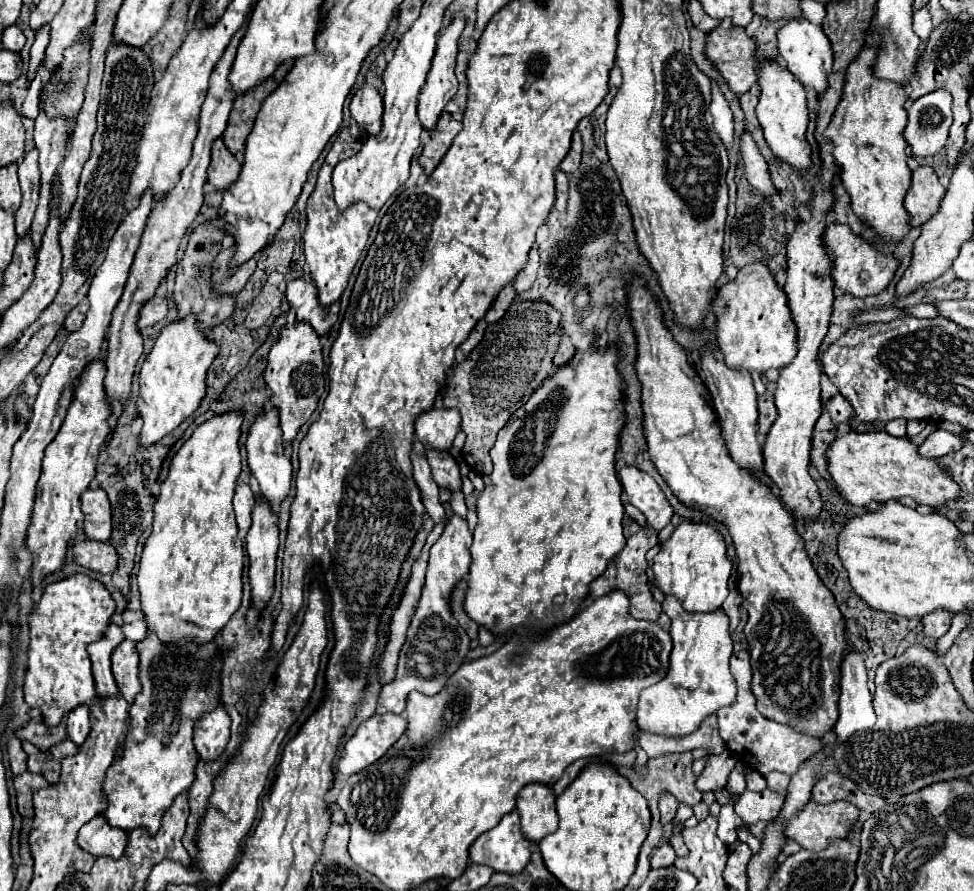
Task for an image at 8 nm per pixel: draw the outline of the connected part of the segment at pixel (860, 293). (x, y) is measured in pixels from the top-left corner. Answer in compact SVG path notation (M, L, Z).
M860 241L858 249L850 249L834 259L832 279L836 287L848 289L854 297L868 297L880 293L894 277L900 259L880 253L866 241Z

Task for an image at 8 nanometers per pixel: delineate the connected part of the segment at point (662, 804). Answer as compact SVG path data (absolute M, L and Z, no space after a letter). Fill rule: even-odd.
M662 793L660 801L658 801L658 807L660 807L660 821L662 821L662 825L666 825L674 819L676 809L678 809L678 801L672 795Z

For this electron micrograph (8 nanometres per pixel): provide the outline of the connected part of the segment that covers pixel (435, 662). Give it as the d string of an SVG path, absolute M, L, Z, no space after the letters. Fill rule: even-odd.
M452 515L446 521L446 529L442 537L432 545L430 559L428 559L428 571L426 571L426 583L422 589L422 597L416 609L416 615L408 627L406 643L400 651L398 671L392 683L384 685L380 691L376 713L404 713L406 697L410 691L422 691L426 695L438 693L446 679L456 673L456 669L464 663L464 657L470 649L468 635L464 629L458 629L456 619L452 613L448 613L448 593L460 581L468 575L470 569L470 553L468 547L472 545L472 531L468 529L468 523L464 517Z

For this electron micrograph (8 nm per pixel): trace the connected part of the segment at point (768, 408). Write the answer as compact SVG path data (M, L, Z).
M766 391L764 395L758 397L758 435L766 435L772 423L776 421L776 405L774 405L774 395Z

